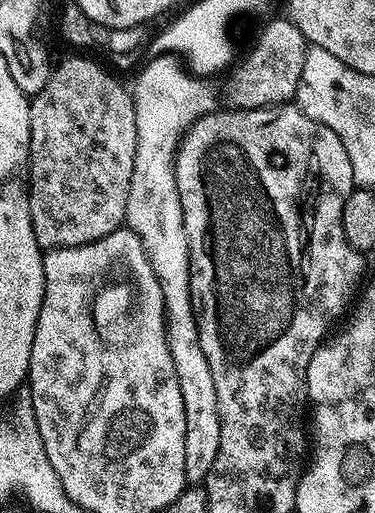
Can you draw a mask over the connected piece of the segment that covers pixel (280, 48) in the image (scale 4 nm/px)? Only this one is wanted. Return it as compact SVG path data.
M291 19L270 20L261 29L260 40L253 45L252 52L231 68L232 76L224 83L224 99L228 102L225 104L234 111L291 104L296 97L298 81L302 77L302 61L306 61L309 46L302 29L298 29Z

